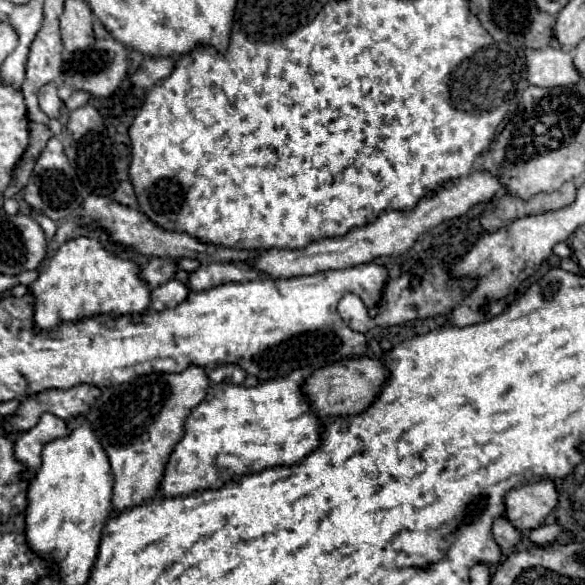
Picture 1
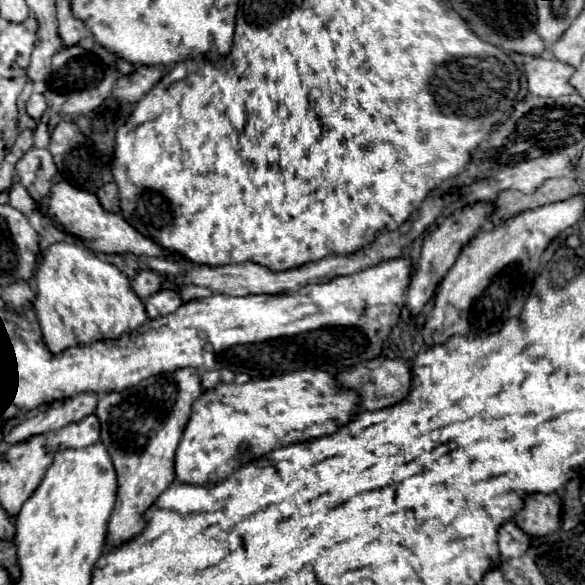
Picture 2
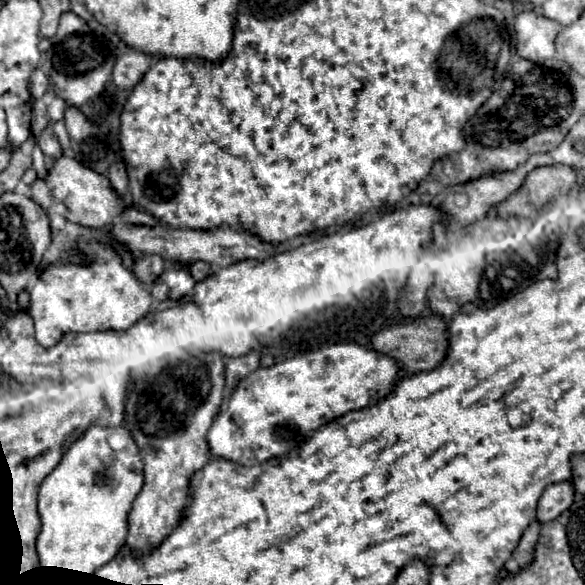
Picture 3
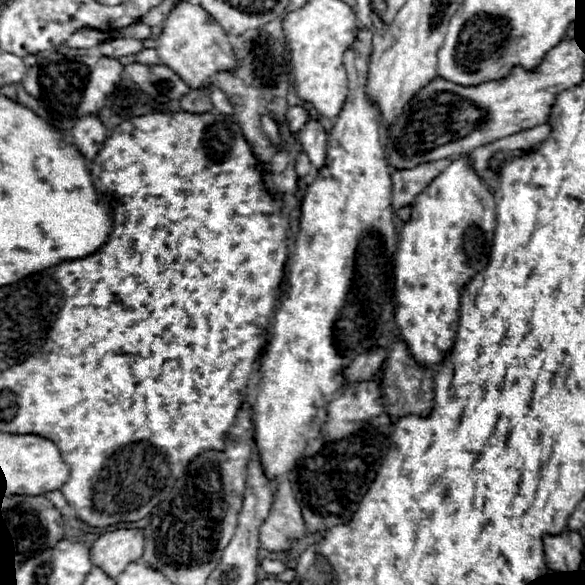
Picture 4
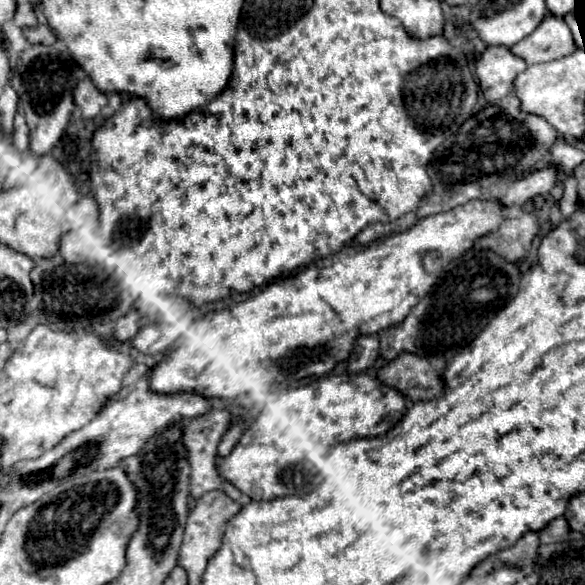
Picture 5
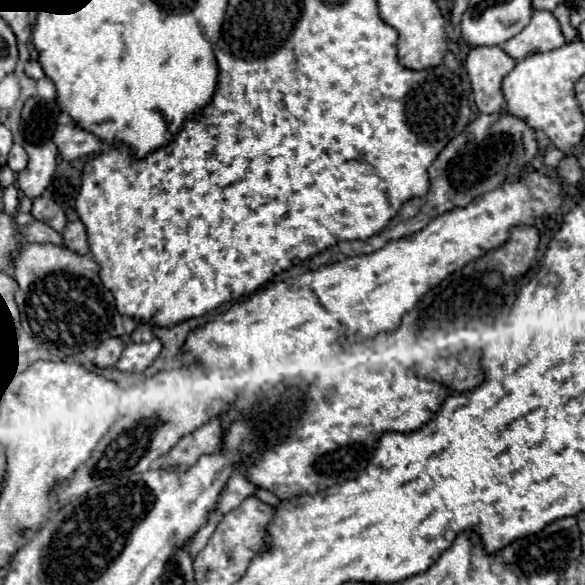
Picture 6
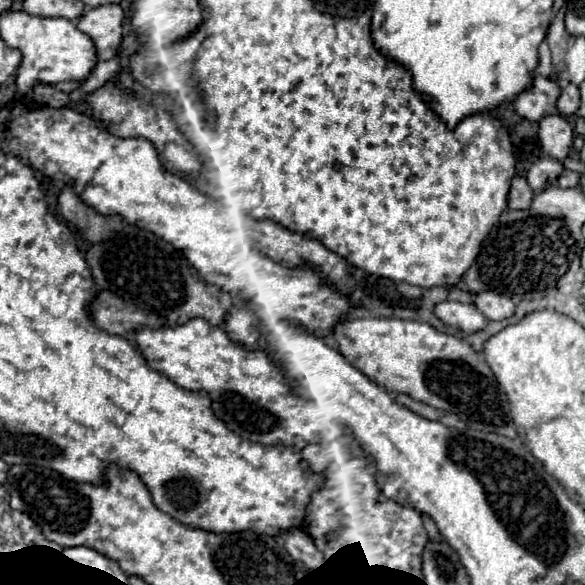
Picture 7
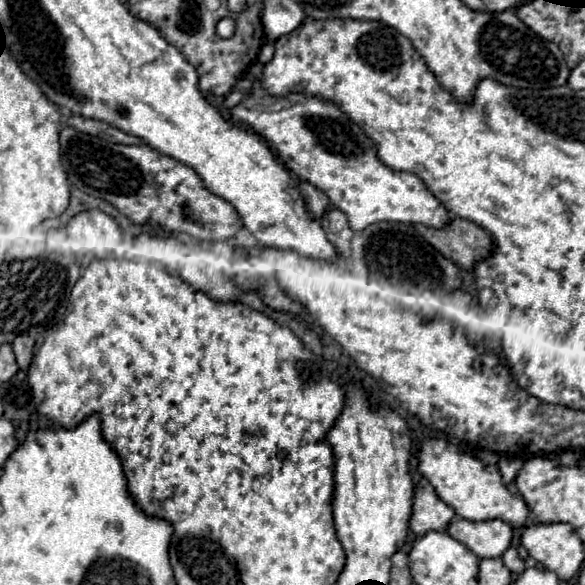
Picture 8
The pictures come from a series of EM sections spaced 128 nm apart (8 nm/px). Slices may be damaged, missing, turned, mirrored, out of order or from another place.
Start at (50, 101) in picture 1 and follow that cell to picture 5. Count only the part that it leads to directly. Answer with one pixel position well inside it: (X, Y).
(6, 110)

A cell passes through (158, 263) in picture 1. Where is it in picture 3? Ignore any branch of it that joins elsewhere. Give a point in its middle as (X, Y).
(147, 268)

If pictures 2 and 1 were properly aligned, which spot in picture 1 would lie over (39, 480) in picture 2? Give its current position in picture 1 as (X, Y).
(28, 477)

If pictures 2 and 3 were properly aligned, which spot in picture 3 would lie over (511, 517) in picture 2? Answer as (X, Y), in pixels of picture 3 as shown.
(549, 476)

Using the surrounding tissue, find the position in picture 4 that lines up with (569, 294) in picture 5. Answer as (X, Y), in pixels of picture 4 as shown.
(354, 572)

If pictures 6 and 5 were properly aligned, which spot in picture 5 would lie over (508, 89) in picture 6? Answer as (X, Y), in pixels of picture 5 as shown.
(508, 95)

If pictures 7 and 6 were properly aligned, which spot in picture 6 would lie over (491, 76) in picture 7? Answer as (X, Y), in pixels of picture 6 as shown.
(95, 124)

